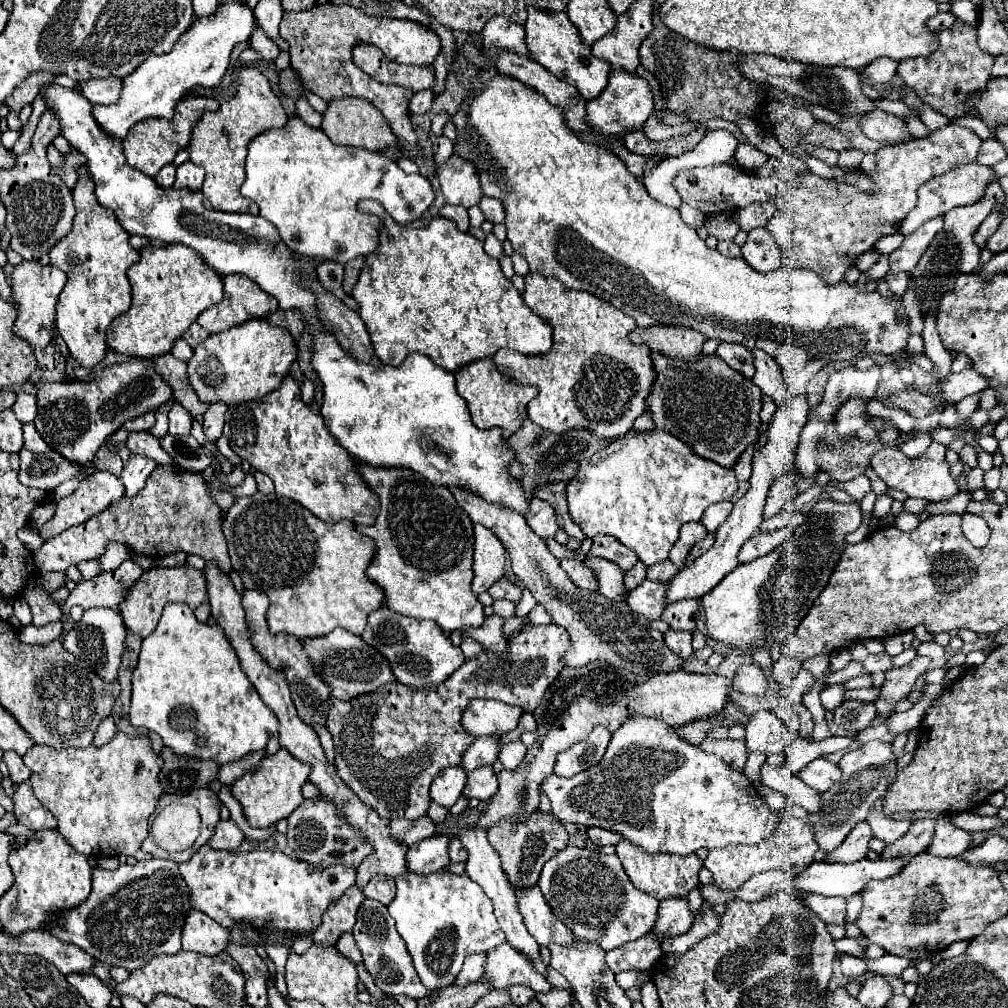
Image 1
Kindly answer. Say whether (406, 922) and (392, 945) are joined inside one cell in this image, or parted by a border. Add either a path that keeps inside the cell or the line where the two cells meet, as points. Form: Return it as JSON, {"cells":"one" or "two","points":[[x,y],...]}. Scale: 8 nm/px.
{"cells":"two","points":[[388,907],[389,914],[395,919],[396,931],[405,941],[410,959],[413,961],[414,971],[417,971],[418,976]]}

